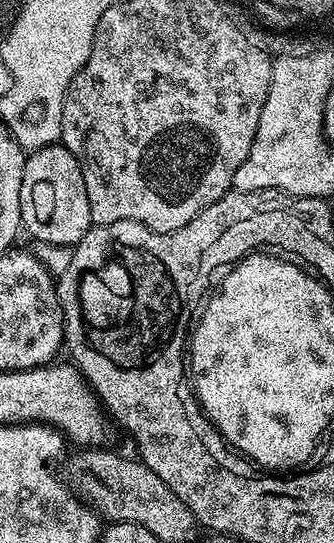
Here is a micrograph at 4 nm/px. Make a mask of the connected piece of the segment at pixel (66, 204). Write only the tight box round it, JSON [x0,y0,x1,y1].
[21,142,93,244]

